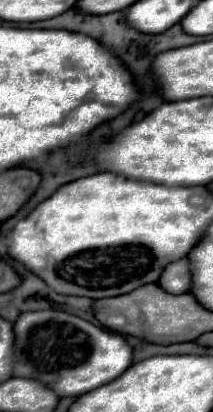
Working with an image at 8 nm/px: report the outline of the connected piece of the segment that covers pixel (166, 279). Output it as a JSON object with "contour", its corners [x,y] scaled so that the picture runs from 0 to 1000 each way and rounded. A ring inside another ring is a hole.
{"contour":[[[836,631],[817,641],[789,646],[789,655],[770,655],[751,684],[742,684],[779,709],[808,714],[864,714],[892,704],[901,694],[901,655],[892,655],[892,631]]]}

